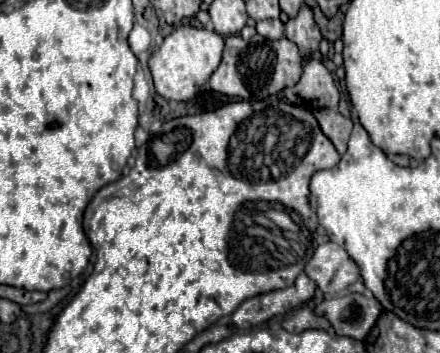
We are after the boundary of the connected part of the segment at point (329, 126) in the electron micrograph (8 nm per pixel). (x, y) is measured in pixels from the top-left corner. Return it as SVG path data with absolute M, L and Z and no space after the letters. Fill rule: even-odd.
M323 108L323 110L315 110L313 112L323 134L333 142L333 146L337 148L339 154L345 154L347 150L347 140L353 128L353 122L349 118L343 118L339 112Z

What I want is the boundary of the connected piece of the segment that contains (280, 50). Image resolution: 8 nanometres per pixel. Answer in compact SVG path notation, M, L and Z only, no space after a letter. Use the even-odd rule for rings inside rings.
M255 34L251 40L243 40L241 36L229 36L225 40L225 50L223 50L223 60L219 68L211 74L209 84L215 92L225 94L225 96L239 96L247 102L255 100L265 100L277 92L281 92L287 86L293 86L301 78L301 54L297 46L287 40L267 40L259 34Z

